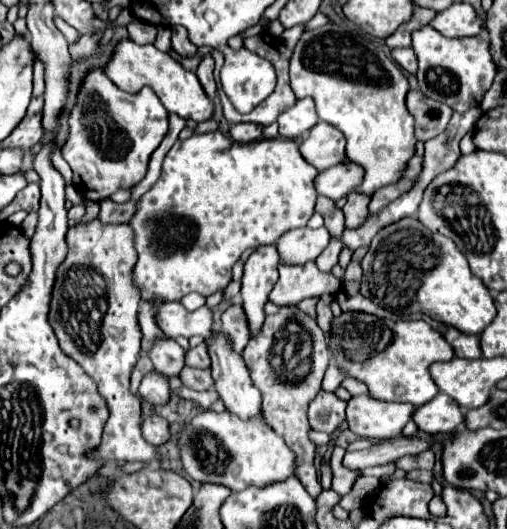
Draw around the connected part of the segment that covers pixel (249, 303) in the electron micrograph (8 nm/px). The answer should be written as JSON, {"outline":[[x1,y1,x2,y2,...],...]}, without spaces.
{"outline":[[275,244,257,246,255,252,245,260,243,278,241,278,241,304,251,320,251,334,259,332,265,314,263,306,267,304,267,292,275,286,277,280,279,254]]}

